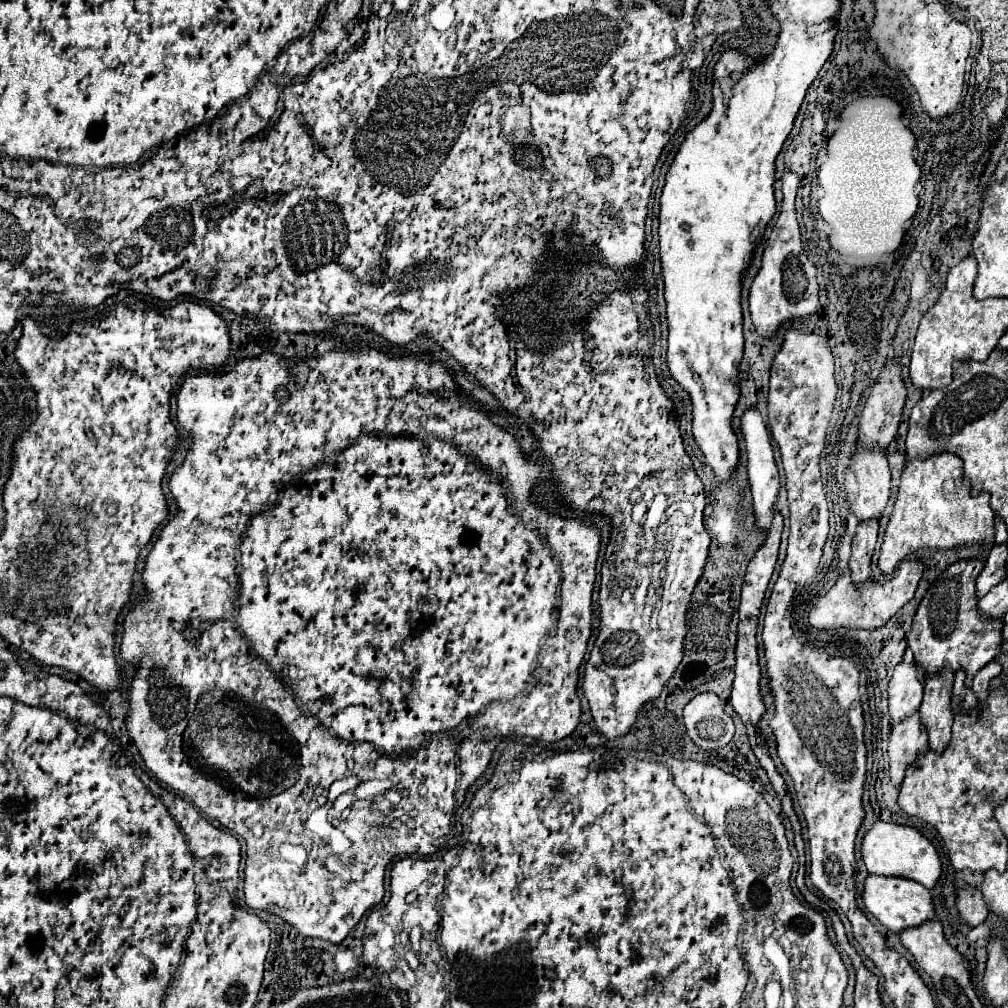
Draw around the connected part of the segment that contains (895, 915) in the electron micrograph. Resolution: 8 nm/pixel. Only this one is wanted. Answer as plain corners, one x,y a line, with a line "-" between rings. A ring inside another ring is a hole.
868,876
866,884
864,884
864,904
870,914
874,914
888,930
892,930
896,934
900,934
906,928
924,924
936,916
930,890
914,880
904,880
904,878

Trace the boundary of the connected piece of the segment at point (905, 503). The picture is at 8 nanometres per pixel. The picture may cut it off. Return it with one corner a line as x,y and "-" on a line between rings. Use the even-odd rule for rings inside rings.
956,454
908,460
900,476
900,488
890,522
886,526
878,568
884,574
890,574
900,560
922,546
954,548
958,544
978,542
986,552
990,552
994,544
994,512
988,500
988,492
980,492
978,496
970,494
970,488
964,484
962,462

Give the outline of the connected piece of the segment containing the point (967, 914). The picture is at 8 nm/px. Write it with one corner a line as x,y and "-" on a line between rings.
978,888
960,890
956,904
958,904
960,916
964,918
964,922
968,926
982,924
988,918
988,914
990,914
990,910
988,910
988,906
986,906
986,902
982,898
982,892

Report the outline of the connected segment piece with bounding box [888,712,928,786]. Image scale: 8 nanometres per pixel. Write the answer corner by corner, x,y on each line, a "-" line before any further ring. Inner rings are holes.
918,712
904,718
904,722
894,724
888,754
890,754
890,776
892,784
900,786
904,780
904,770
912,764
918,754
928,750
928,734
924,734
924,724
920,722

